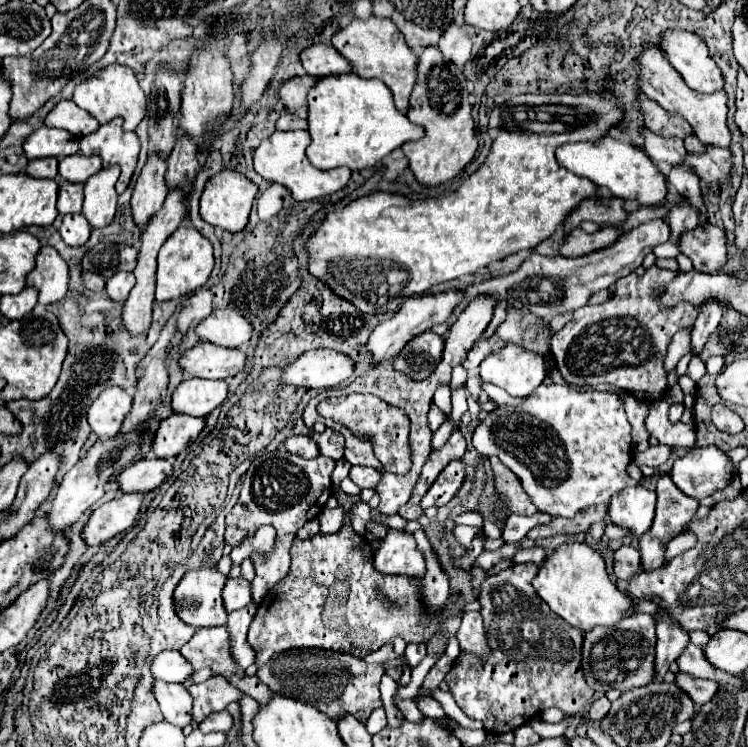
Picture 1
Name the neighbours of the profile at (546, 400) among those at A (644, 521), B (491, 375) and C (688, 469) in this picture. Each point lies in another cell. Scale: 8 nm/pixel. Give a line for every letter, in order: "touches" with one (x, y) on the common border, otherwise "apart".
A: touches (619, 491)
B: touches (533, 390)
C: apart

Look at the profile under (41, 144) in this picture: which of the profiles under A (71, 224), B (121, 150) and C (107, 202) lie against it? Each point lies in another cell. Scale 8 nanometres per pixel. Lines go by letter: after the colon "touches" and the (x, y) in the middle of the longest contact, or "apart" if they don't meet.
A: apart
B: touches (78, 144)
C: apart

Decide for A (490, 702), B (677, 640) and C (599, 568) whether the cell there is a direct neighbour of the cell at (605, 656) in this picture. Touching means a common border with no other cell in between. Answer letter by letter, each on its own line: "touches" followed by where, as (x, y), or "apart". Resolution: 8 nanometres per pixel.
A: touches (581, 667)
B: touches (654, 650)
C: touches (606, 625)

